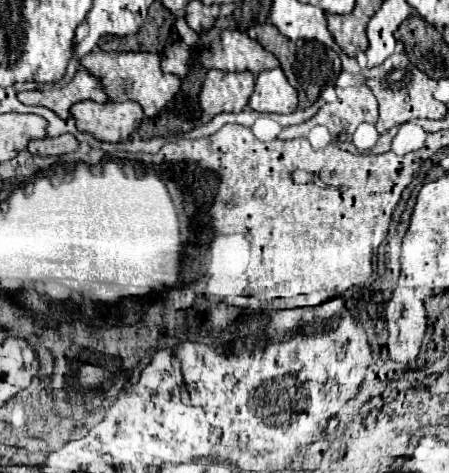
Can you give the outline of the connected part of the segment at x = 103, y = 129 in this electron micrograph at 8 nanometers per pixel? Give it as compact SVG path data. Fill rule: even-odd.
M82 100L72 106L78 130L92 134L100 142L126 142L140 126L144 110L138 102L104 102Z

